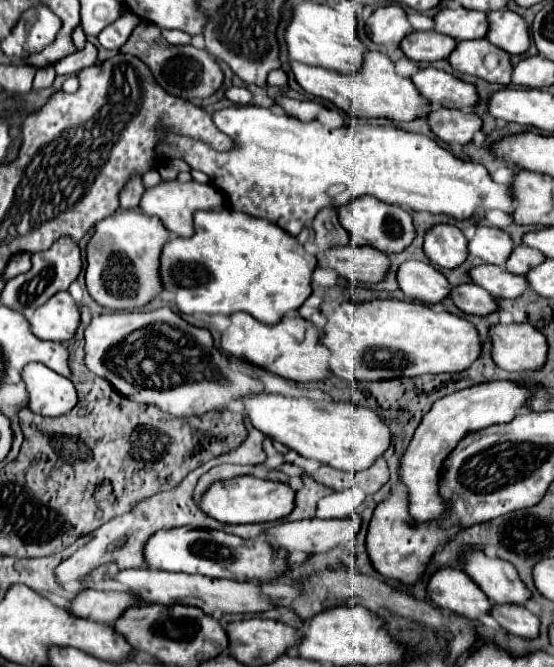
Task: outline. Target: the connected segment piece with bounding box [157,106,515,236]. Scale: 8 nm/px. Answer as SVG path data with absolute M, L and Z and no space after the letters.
M229 106L215 112L213 122L221 132L235 140L235 150L219 154L199 140L165 132L161 144L157 146L157 156L173 156L185 160L193 170L201 170L209 176L211 186L215 186L229 198L233 210L277 224L291 236L297 236L303 230L303 226L315 218L319 210L341 208L361 196L373 196L387 204L409 208L415 212L447 214L455 220L469 220L479 210L501 210L505 214L511 214L515 210L511 188L493 182L485 166L455 158L449 150L441 148L437 142L423 134L403 132L393 126L367 124L331 130L321 126L317 120L301 122L293 116L279 116L273 110L261 106Z

